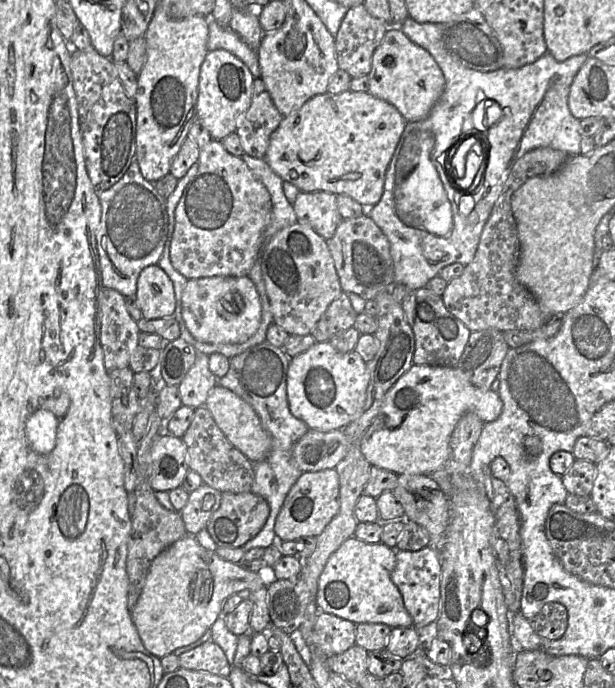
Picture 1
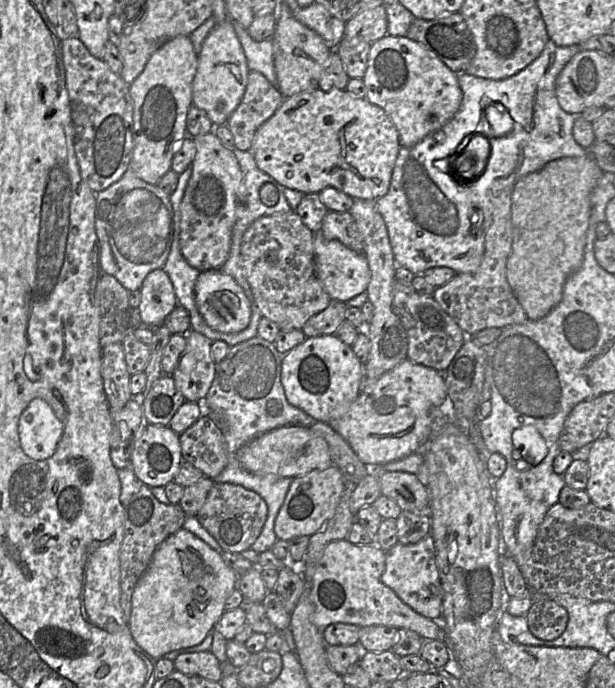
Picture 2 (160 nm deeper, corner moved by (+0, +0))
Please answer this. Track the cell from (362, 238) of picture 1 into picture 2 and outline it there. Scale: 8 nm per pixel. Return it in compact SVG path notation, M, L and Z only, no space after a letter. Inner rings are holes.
M328 210L323 218L321 233L327 240L338 240L348 248L364 254L363 236L349 211Z

